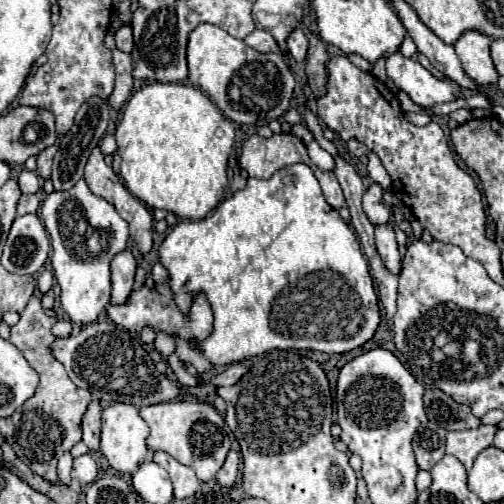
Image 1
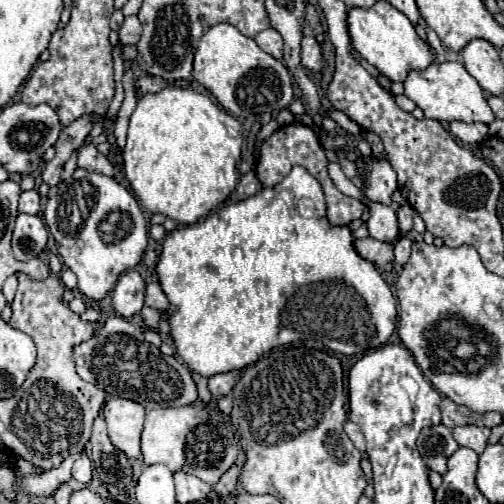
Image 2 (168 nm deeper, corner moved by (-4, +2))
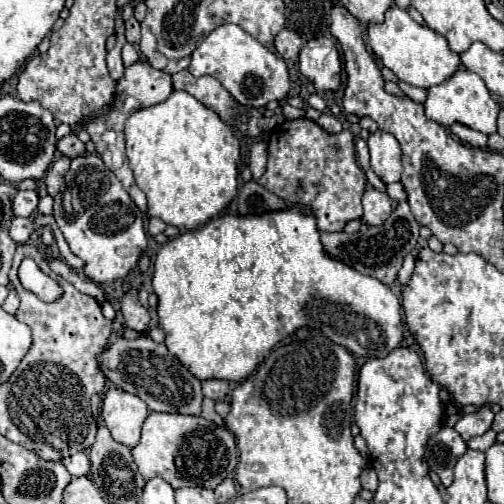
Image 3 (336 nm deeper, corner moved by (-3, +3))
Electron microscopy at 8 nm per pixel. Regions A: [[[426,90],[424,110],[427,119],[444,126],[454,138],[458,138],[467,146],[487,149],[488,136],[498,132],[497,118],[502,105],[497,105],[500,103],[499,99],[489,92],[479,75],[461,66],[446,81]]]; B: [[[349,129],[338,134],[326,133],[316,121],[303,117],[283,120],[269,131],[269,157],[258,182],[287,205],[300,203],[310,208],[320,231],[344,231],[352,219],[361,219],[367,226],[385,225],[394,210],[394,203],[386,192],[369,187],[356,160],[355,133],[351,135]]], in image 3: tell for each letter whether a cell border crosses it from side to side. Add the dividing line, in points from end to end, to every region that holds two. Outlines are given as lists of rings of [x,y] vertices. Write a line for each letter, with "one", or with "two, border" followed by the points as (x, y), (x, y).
A: two, border (447, 129), (454, 122), (461, 122), (488, 135)
B: two, border (368, 186), (361, 196), (362, 219)

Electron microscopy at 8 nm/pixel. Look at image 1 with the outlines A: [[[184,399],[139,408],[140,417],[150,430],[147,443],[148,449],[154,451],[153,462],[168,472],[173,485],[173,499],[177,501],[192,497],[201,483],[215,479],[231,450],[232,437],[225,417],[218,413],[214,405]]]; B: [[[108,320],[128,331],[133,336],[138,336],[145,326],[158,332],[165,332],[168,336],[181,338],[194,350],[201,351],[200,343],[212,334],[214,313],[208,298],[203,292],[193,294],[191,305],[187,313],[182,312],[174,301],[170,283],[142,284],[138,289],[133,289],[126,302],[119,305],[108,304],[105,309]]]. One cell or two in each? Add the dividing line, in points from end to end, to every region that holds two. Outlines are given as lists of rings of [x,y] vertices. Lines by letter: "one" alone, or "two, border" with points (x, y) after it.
A: two, border (154, 451), (159, 449), (169, 453), (177, 461), (187, 465), (201, 482)
B: one

